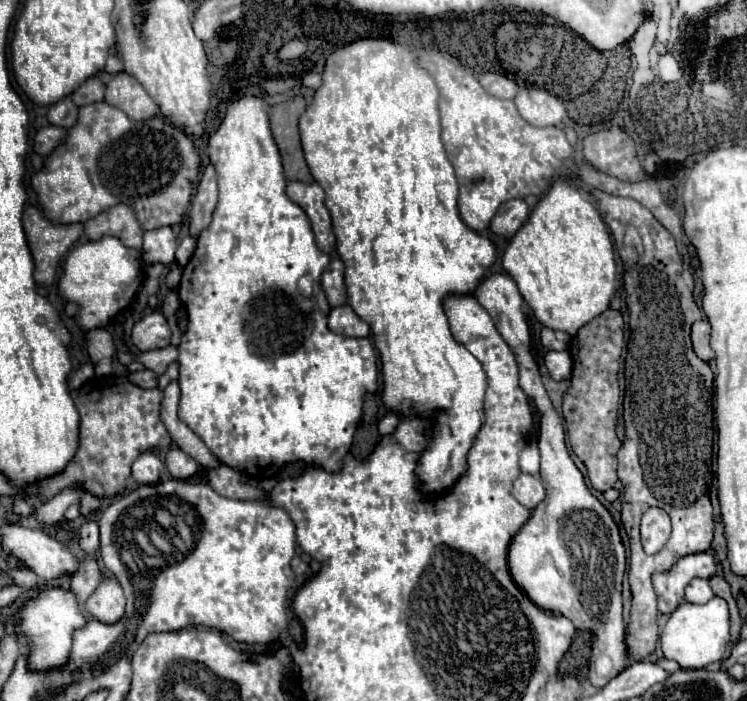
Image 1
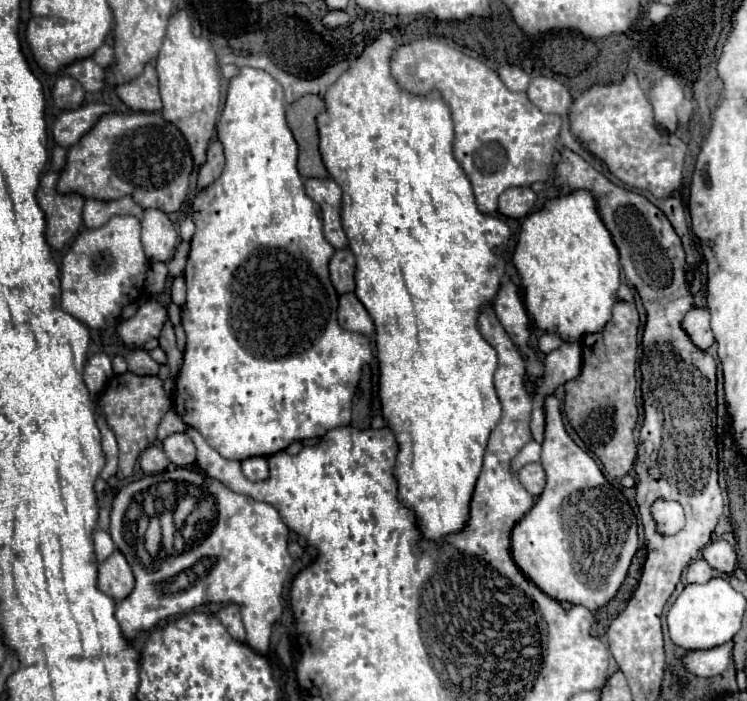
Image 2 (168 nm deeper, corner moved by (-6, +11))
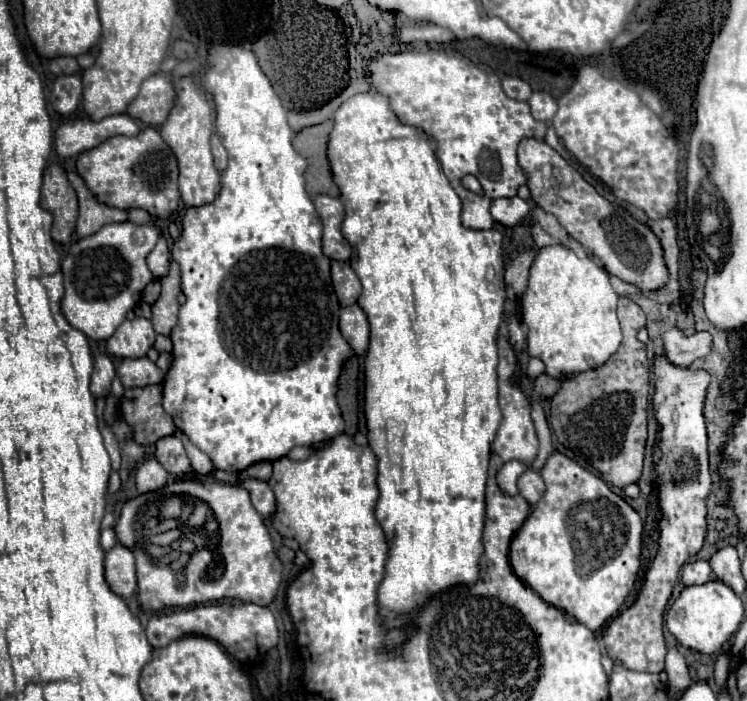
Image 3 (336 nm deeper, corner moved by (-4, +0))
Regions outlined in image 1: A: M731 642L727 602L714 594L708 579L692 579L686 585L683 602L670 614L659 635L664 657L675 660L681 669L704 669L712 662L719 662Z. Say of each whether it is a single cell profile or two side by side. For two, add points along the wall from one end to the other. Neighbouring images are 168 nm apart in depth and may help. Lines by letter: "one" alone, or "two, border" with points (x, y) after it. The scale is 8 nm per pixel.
A: two, border (714, 594), (705, 603), (683, 601)

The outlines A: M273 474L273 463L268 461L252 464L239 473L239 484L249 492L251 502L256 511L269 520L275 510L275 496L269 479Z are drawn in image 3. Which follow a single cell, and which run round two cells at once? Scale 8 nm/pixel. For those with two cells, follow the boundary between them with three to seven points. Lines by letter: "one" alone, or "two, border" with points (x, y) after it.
A: two, border (239, 481), (245, 477), (256, 477), (268, 481)

